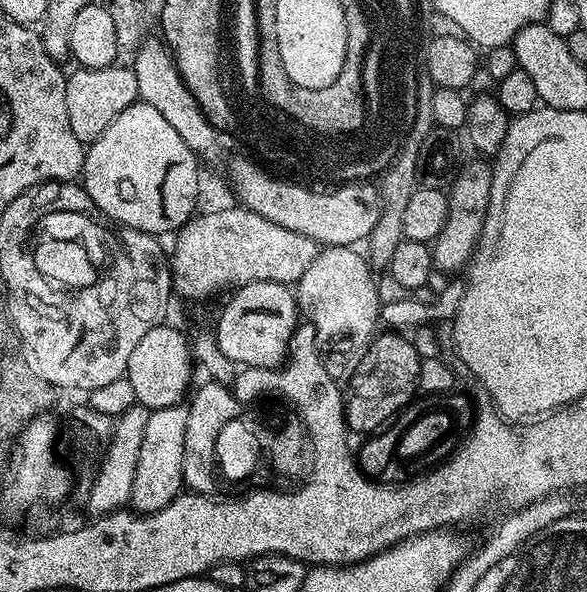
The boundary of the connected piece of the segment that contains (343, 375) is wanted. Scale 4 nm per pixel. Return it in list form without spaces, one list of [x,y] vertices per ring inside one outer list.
[[[328,245],[320,248],[317,259],[309,263],[309,271],[297,283],[298,312],[302,316],[304,313],[315,329],[315,342],[325,371],[340,383],[350,381],[380,328],[381,304],[376,280],[372,266],[358,248]]]

